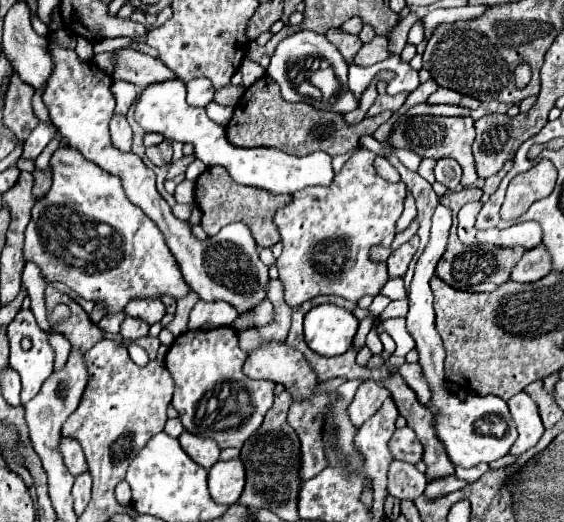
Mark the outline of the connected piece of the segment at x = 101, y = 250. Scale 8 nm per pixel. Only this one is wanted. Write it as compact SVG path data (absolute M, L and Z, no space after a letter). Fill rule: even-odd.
M73 147L57 149L51 157L51 167L51 191L47 197L43 197L43 201L35 203L31 221L25 229L23 247L25 261L33 261L47 281L61 281L69 285L79 297L101 303L105 307L105 315L123 313L125 305L133 299L161 299L163 295L181 299L191 291L179 271L175 257L169 253L159 227L127 199L119 177L103 171L93 161L87 161Z

